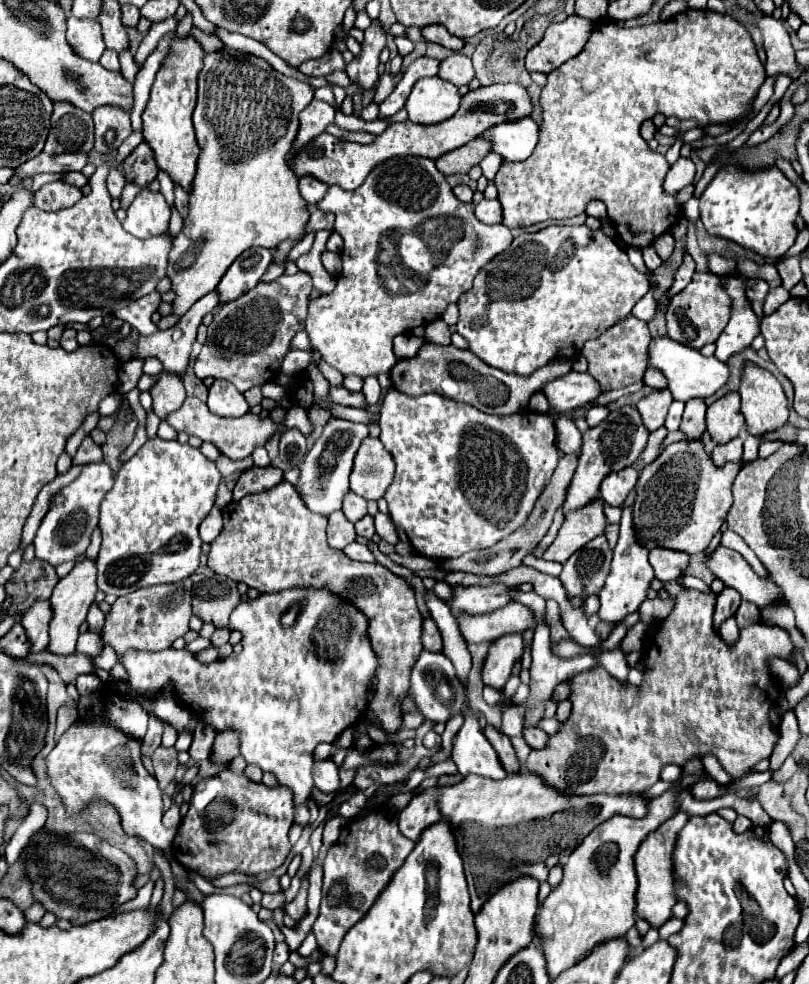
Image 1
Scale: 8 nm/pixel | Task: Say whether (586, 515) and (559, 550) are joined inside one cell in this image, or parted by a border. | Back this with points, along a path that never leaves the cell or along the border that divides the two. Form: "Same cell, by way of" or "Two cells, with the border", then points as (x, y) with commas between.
Same cell, by way of (569, 529)

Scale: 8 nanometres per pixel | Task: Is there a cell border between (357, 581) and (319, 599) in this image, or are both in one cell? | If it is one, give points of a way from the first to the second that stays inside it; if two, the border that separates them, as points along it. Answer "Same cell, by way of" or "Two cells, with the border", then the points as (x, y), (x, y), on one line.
Two cells, with the border (281, 591), (296, 587), (326, 587), (326, 589), (345, 597), (345, 600), (351, 601), (359, 610), (364, 611), (365, 616), (369, 620)

